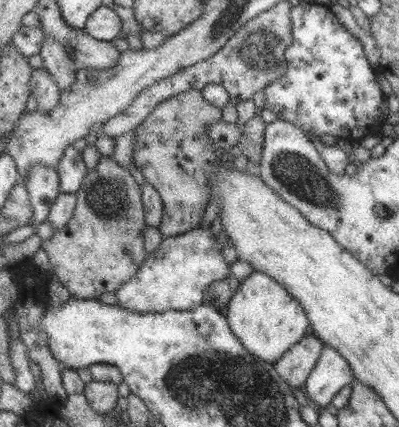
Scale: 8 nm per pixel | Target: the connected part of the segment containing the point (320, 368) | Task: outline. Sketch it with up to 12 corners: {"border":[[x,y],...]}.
{"border":[[325,345],[304,381],[320,410],[353,381],[346,360]]}

